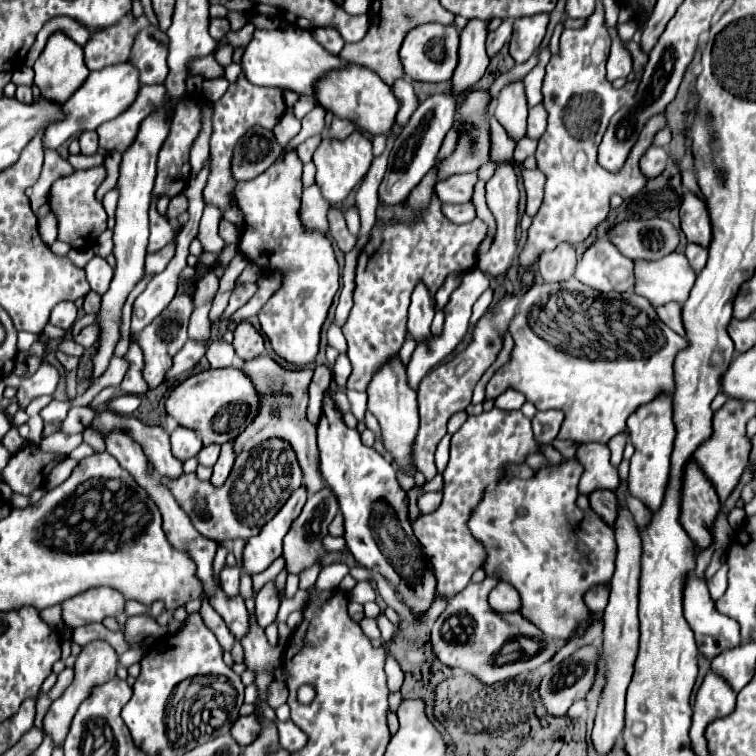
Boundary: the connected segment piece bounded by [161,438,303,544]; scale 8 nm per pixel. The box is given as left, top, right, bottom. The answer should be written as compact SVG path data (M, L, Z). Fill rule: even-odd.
M269 438L251 452L241 452L235 458L233 470L223 486L213 486L209 480L203 482L197 474L181 474L177 480L161 476L163 486L169 488L177 504L191 518L193 526L205 538L225 542L233 538L251 538L279 512L287 502L287 496L303 482L303 474L297 456L289 442L281 438Z

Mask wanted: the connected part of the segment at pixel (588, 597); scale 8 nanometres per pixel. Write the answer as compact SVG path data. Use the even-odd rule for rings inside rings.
M593 586L583 596L583 602L585 602L585 606L589 610L603 610L607 606L607 594L609 594L609 588L605 588L605 586Z

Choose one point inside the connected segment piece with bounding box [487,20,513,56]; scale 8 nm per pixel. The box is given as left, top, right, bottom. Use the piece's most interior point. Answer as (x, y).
(496, 39)

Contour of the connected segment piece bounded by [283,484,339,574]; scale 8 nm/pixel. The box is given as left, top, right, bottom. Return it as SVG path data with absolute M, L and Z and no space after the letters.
M323 484L323 488L319 492L315 492L307 498L301 514L293 520L293 524L285 536L285 542L283 542L285 566L289 572L299 574L303 568L309 568L311 564L315 564L315 560L319 560L325 554L321 542L327 536L327 526L331 524L331 520L335 518L337 512L339 512L339 502L327 484Z

